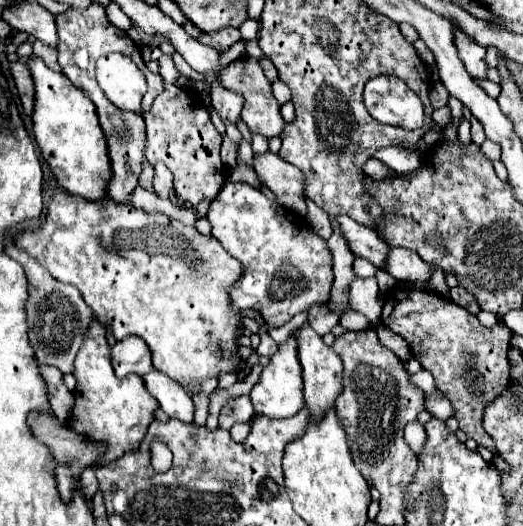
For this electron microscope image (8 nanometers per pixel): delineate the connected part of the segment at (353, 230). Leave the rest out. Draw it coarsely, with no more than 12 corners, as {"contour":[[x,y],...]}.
{"contour":[[338,217],[352,253],[384,269],[390,245],[374,229]]}

